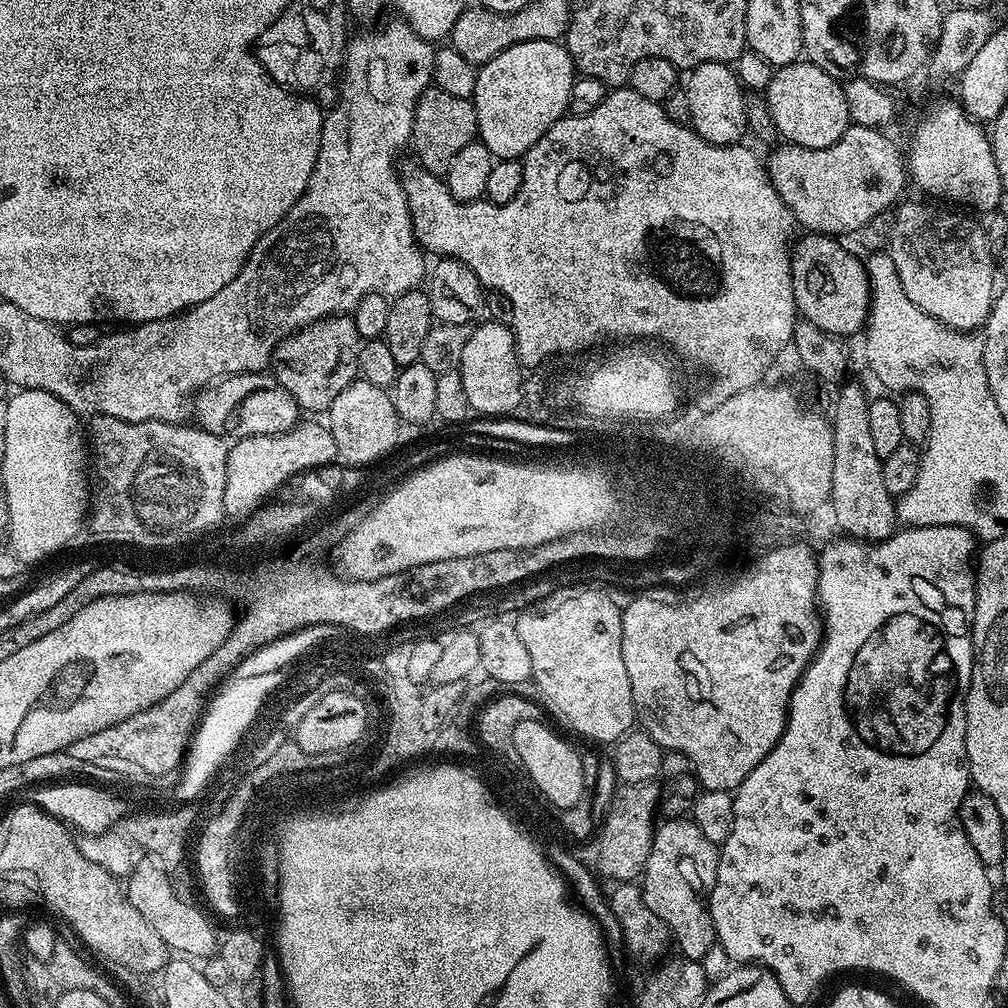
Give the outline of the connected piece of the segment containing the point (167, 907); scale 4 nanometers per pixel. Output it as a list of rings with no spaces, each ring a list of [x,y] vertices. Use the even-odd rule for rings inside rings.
[[[144,862],[144,865],[133,867],[131,876],[126,880],[126,893],[130,902],[138,908],[138,912],[146,918],[150,926],[158,932],[162,941],[168,944],[173,953],[183,954],[188,958],[196,956],[208,956],[217,951],[218,932],[212,929],[213,922],[207,915],[192,911],[192,908],[185,907],[185,901],[178,898],[171,889],[171,881],[168,880],[161,868],[157,868],[151,862]]]

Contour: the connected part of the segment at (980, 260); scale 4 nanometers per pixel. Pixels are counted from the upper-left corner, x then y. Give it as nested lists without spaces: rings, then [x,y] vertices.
[[[907,200],[895,209],[892,236],[886,249],[888,256],[894,258],[894,270],[898,270],[898,282],[902,282],[906,298],[910,298],[918,310],[930,314],[947,328],[957,328],[959,332],[979,329],[992,313],[992,301],[998,292],[998,264],[990,250],[985,225],[948,206],[935,208],[920,200]]]

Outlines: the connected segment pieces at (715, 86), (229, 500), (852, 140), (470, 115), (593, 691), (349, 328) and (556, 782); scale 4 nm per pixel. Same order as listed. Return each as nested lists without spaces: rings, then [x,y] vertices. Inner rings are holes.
[[[706,62],[687,73],[686,91],[690,102],[690,127],[700,135],[700,139],[711,144],[741,143],[749,131],[746,109],[743,106],[745,89],[735,71],[727,64]]]
[[[308,418],[297,422],[289,432],[269,436],[242,436],[229,447],[226,462],[226,494],[224,495],[224,515],[245,518],[276,491],[283,489],[293,477],[309,469],[321,468],[337,459],[336,443],[327,423],[315,424]]]
[[[852,122],[842,134],[842,138],[834,142],[834,146],[803,148],[784,142],[781,143],[781,148],[774,149],[766,156],[770,182],[774,190],[778,190],[782,202],[786,202],[786,206],[792,211],[793,221],[799,227],[801,224],[804,230],[812,234],[844,238],[847,232],[859,233],[860,228],[866,226],[866,222],[870,222],[870,218],[885,215],[905,195],[903,192],[906,168],[902,163],[902,156],[896,153],[895,146],[883,134],[880,128]]]
[[[430,86],[416,100],[410,148],[411,151],[416,151],[416,156],[420,159],[417,160],[419,167],[443,177],[454,154],[458,154],[458,150],[476,139],[476,107],[471,100],[454,98],[454,94],[446,94],[446,90],[435,86]]]
[[[584,586],[581,587],[579,590],[573,591],[572,592],[574,593],[573,596],[568,596],[565,598],[565,600],[558,601],[557,604],[553,606],[553,608],[548,608],[545,610],[545,612],[534,612],[538,610],[521,611],[519,615],[515,617],[514,623],[516,625],[516,629],[518,630],[518,638],[522,638],[522,642],[526,646],[526,650],[530,650],[530,666],[532,667],[531,683],[533,685],[536,684],[537,690],[540,691],[542,695],[544,695],[545,701],[543,700],[543,703],[546,705],[546,708],[547,708],[546,703],[548,703],[548,708],[550,711],[552,711],[553,718],[557,720],[557,722],[555,721],[555,723],[557,725],[565,724],[565,726],[568,727],[570,731],[577,732],[578,735],[585,736],[585,738],[588,740],[609,740],[609,742],[615,742],[619,740],[620,737],[623,736],[625,732],[629,731],[629,729],[633,727],[634,721],[636,720],[636,708],[632,705],[632,691],[630,690],[630,678],[626,674],[626,662],[622,662],[622,608],[619,603],[616,605],[615,602],[612,601],[611,598],[608,597],[606,593],[599,592],[599,590],[601,590],[599,587]]]
[[[351,315],[328,316],[324,320],[315,320],[286,337],[273,352],[270,368],[277,382],[286,390],[290,390],[294,402],[300,409],[308,414],[316,414],[312,412],[324,414],[334,402],[334,398],[338,398],[338,394],[342,394],[342,390],[346,390],[346,386],[350,386],[353,380],[357,379],[360,370],[358,354],[361,343],[362,338],[354,326]]]
[[[543,719],[521,722],[513,736],[514,747],[521,764],[532,780],[537,792],[545,801],[552,803],[558,810],[572,808],[585,799],[586,789],[582,782],[582,762],[580,752],[572,749],[555,727],[547,728]]]

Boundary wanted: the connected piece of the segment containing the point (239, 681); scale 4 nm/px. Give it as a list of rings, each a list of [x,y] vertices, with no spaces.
[[[293,633],[252,652],[229,676],[224,678],[217,692],[209,699],[205,713],[201,716],[200,723],[193,732],[188,751],[185,753],[184,763],[181,765],[177,779],[179,782],[176,796],[180,799],[178,801],[193,800],[198,788],[202,786],[202,782],[216,768],[216,764],[222,760],[222,756],[228,752],[228,748],[236,742],[242,728],[247,726],[250,718],[254,716],[254,712],[262,700],[262,694],[250,692],[250,674],[252,674],[252,678],[254,678],[254,674],[264,674],[264,662],[266,662],[266,668],[276,668],[280,662],[288,662],[292,656],[296,656],[296,638]]]

